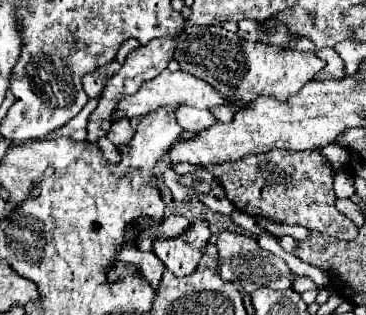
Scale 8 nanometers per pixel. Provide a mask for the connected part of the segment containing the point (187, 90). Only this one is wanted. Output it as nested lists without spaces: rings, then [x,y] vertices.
[[[164,70],[162,74],[158,74],[158,78],[152,78],[150,82],[144,82],[136,94],[122,98],[122,102],[120,102],[118,108],[114,110],[112,118],[120,118],[120,116],[136,118],[136,116],[144,116],[144,114],[148,114],[148,112],[160,110],[160,108],[164,108],[164,106],[180,106],[180,104],[212,110],[214,106],[226,104],[226,96],[222,96],[218,90],[210,88],[208,82],[196,78],[196,76],[188,74],[188,72],[182,72],[182,70],[176,70],[176,72]]]

